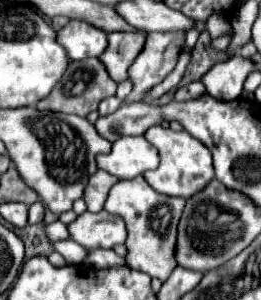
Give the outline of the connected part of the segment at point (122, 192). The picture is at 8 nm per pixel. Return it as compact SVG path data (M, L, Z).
M139 175L127 181L119 181L105 203L105 211L119 215L127 225L127 265L135 271L143 271L149 277L165 281L177 267L175 245L177 245L177 225L185 207L181 197L165 197L149 187L149 183Z

